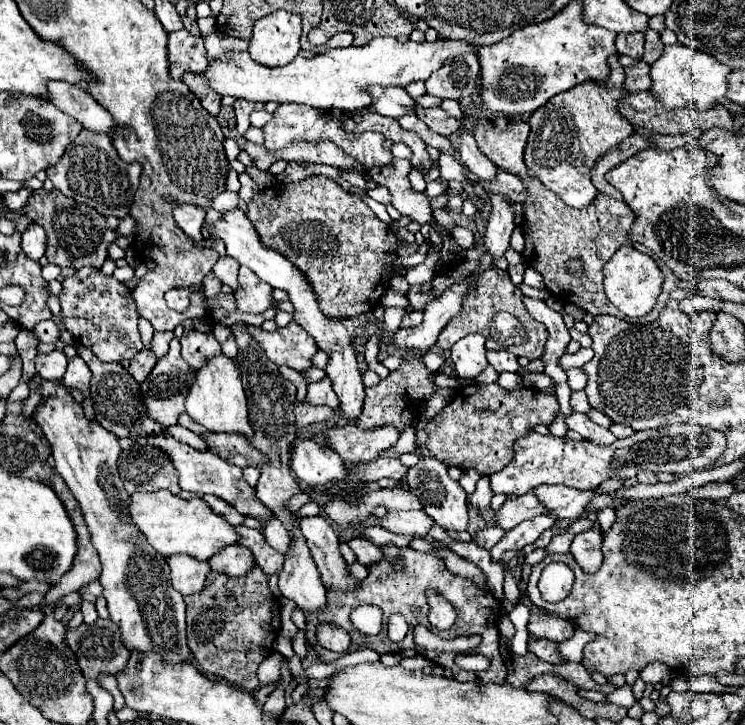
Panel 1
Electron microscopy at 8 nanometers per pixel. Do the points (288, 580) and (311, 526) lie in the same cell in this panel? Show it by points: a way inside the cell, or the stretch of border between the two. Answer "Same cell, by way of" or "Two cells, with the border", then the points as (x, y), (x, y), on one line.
Two cells, with the border (297, 527), (301, 528), (302, 534), (304, 534), (314, 562), (317, 564), (321, 581), (327, 589)

